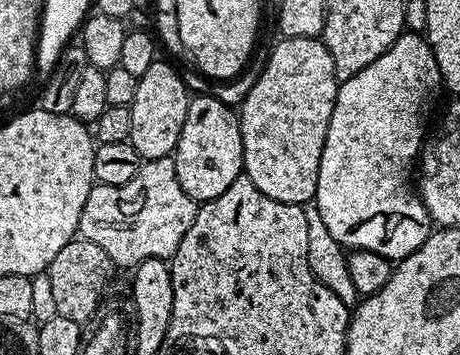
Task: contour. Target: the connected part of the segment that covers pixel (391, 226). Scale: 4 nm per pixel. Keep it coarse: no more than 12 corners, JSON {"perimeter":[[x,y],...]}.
{"perimeter":[[403,31],[339,84],[313,204],[391,263],[432,232],[412,174],[444,78]]}

